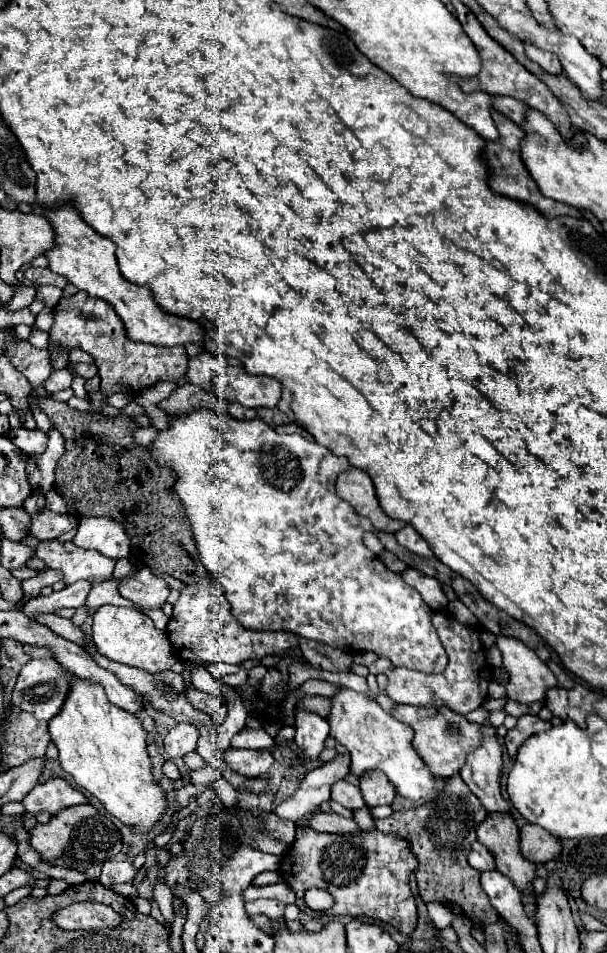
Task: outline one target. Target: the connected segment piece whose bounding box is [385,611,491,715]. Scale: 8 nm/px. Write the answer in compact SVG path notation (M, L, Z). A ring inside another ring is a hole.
M435 611L433 613L433 625L441 637L441 643L449 655L449 663L447 669L439 675L427 675L427 673L417 673L417 671L407 671L407 669L393 669L387 671L389 677L389 685L385 689L385 693L397 701L397 703L407 703L407 705L433 705L433 697L439 699L443 705L447 705L449 709L453 709L455 713L469 713L477 707L481 707L481 703L487 699L487 685L491 679L491 665L487 665L485 661L485 651L481 647L481 641L475 633L475 629L469 629L453 619L447 619L447 615L443 611Z

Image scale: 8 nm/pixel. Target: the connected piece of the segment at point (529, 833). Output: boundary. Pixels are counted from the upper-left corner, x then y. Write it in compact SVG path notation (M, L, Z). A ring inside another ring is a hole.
M527 823L519 831L519 851L531 863L547 863L555 855L559 855L561 845L551 833L547 833L539 825Z

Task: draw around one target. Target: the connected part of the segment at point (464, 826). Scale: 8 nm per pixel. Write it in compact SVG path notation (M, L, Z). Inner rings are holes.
M455 775L447 781L445 791L433 801L419 805L409 811L393 813L385 819L375 819L375 825L381 833L401 837L409 843L411 851L415 853L419 867L415 869L419 895L427 901L453 901L463 907L467 915L473 915L477 921L491 923L497 919L497 911L493 911L489 897L479 885L481 873L469 867L467 853L471 849L471 843L475 841L475 827L479 821L487 817L485 807L481 805L479 797L471 793L471 789L465 785L465 781Z

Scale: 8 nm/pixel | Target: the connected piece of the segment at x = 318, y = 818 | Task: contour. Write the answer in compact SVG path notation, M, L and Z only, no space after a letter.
M315 813L309 821L309 825L317 831L325 831L325 833L339 833L339 835L345 835L345 833L357 833L361 831L357 827L355 821L351 819L345 819L345 817L339 817L335 813Z

